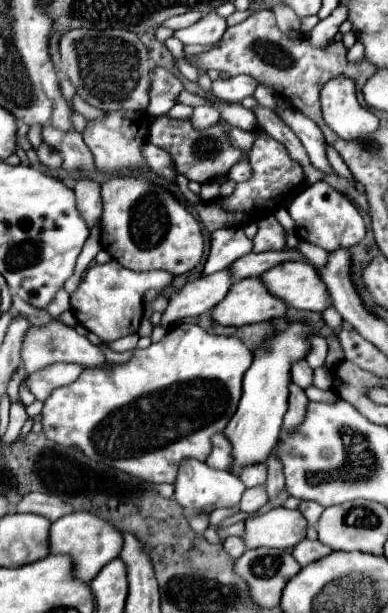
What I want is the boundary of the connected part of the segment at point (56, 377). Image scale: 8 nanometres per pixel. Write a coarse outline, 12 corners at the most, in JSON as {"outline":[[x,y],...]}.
{"outline":[[52,364],[28,376],[30,392],[44,400],[72,384],[84,368]]}

